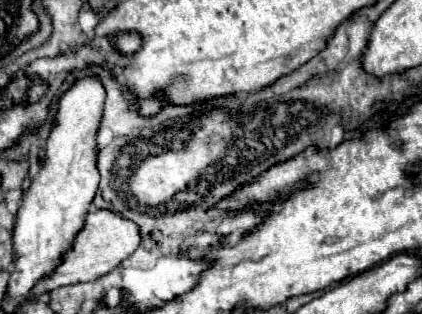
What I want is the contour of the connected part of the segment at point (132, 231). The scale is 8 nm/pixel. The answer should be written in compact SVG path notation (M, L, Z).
M94 210L86 216L84 228L78 232L74 246L68 254L64 254L62 264L54 270L54 274L46 280L40 280L32 296L42 296L54 288L68 286L68 284L78 284L78 282L92 282L110 270L114 270L124 258L128 258L140 244L140 228L136 222L112 212L112 210Z

